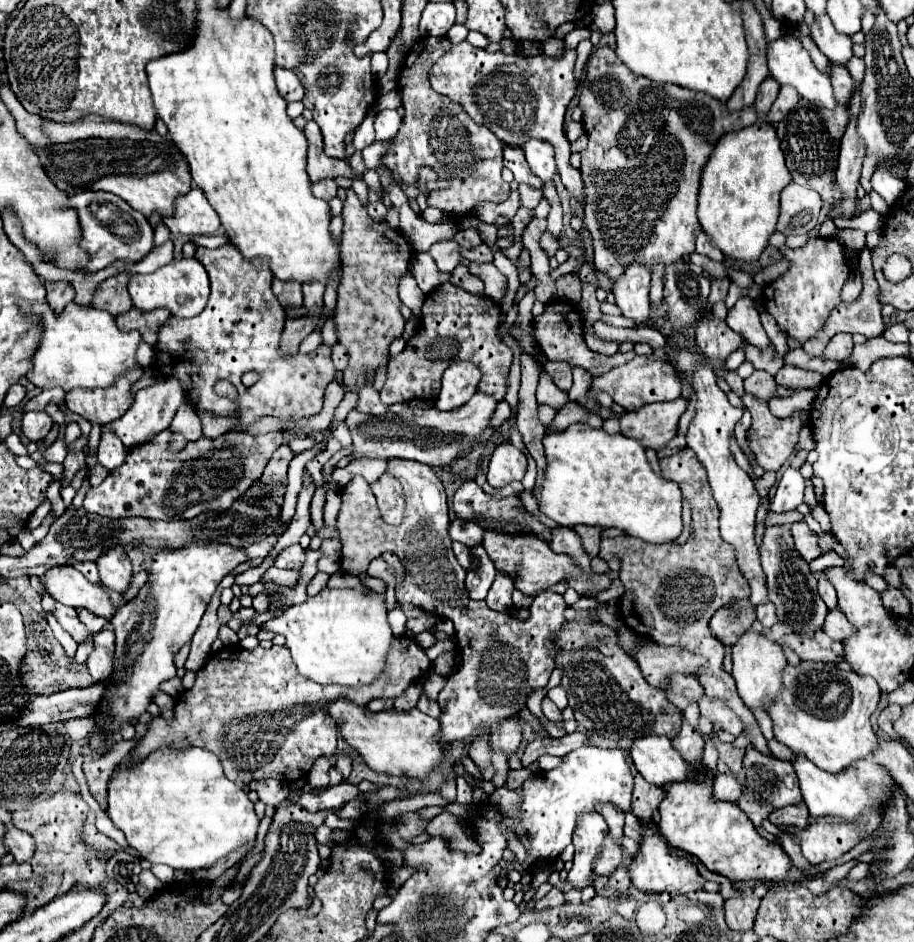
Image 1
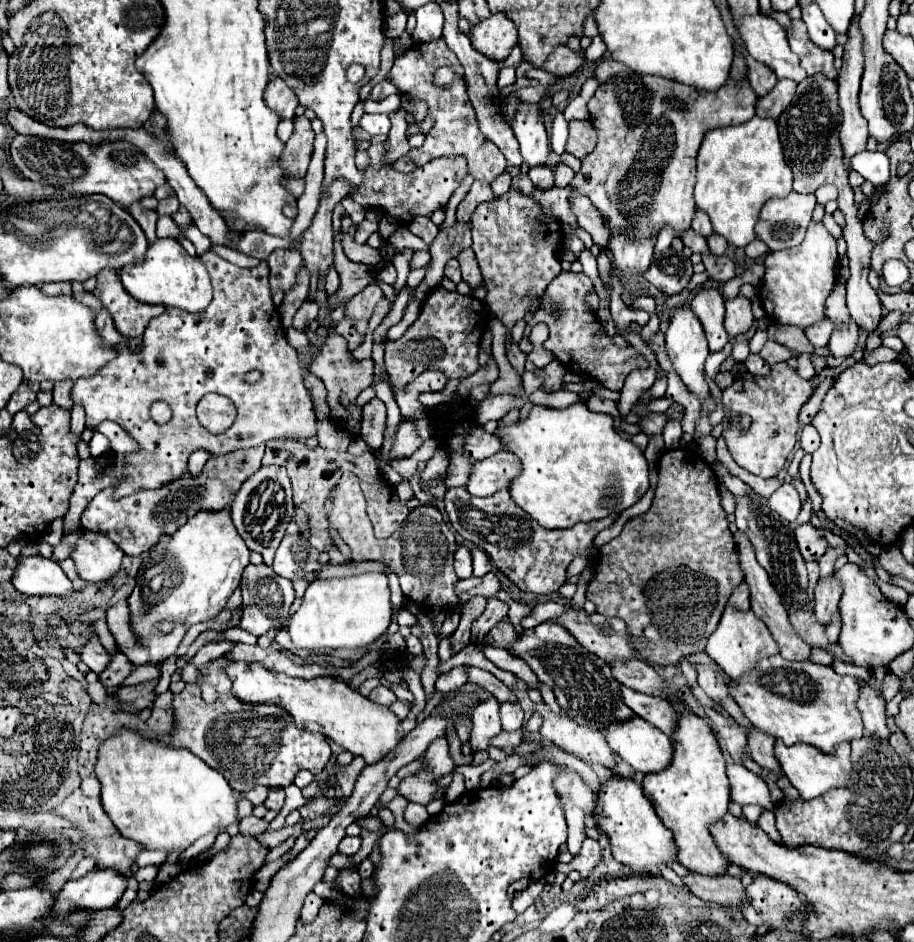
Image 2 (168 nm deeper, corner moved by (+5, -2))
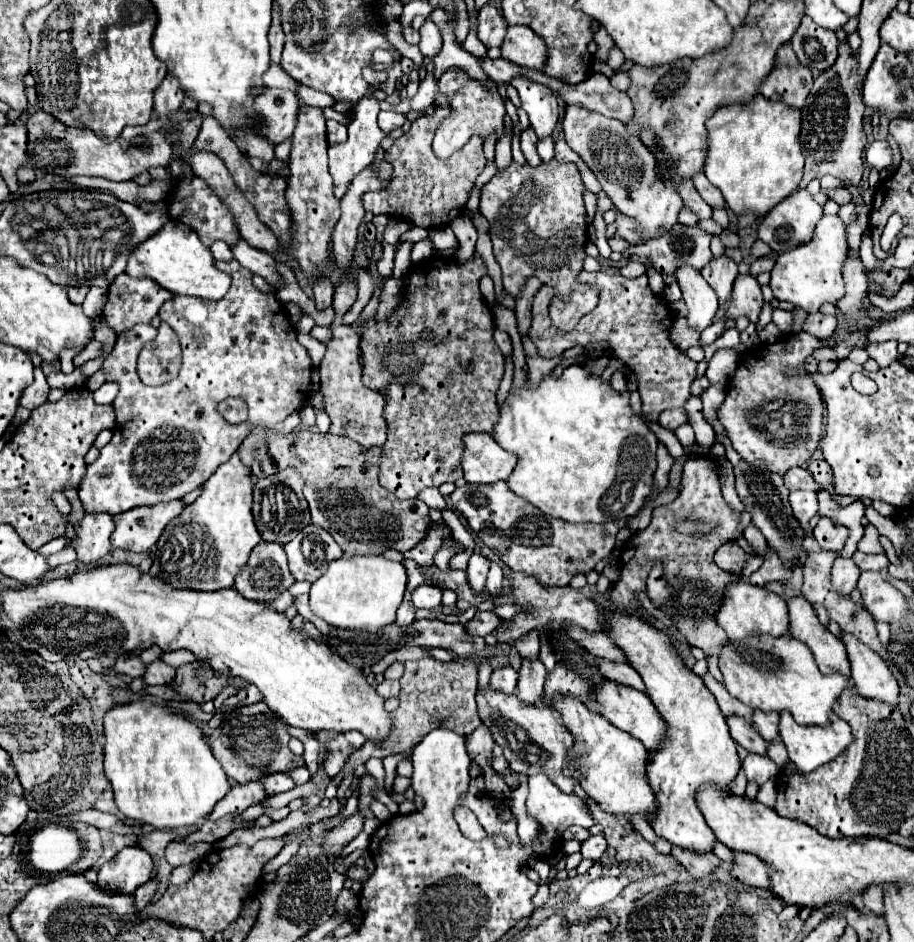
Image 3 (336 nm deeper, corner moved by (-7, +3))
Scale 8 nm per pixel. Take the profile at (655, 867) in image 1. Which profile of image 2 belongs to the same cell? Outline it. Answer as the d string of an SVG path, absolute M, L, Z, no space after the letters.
M613 773L609 779L605 779L599 787L593 815L597 827L609 837L613 857L619 863L633 867L637 873L645 871L657 875L657 865L675 859L673 835L669 829L663 827L661 819L657 819L653 805L643 795L643 789L635 779L623 777L619 773Z

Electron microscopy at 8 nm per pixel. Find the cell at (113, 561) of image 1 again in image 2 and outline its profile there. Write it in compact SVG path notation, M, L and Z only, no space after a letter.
M85 531L71 549L71 559L75 561L75 569L81 579L107 581L119 571L123 551L109 537Z

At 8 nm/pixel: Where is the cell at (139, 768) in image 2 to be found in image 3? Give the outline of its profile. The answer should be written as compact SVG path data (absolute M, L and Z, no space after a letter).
M131 702L113 706L105 714L105 774L113 786L117 808L133 822L149 826L153 830L173 830L197 826L199 820L207 818L215 804L229 792L231 784L211 754L211 748L201 734L199 726L177 716L167 706L153 702Z

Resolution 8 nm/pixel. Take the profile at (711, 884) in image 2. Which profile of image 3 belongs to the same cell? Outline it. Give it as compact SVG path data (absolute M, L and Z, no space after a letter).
M673 848L671 856L683 864L687 868L687 872L695 878L695 880L705 880L711 878L711 874L721 866L721 860L711 852L711 854L691 854L691 850L681 850L681 848Z

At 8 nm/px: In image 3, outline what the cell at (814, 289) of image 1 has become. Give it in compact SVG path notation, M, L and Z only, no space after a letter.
M825 214L811 238L811 242L801 244L789 252L777 256L777 264L771 270L771 290L777 300L791 302L797 308L803 308L807 314L813 314L821 308L821 304L835 304L837 298L843 296L843 262L847 258L847 236L845 224L841 218Z

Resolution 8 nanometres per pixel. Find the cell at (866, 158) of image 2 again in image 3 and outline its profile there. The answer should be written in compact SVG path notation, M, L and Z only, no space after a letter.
M875 140L865 150L865 160L875 170L887 170L893 166L893 150L887 140Z

